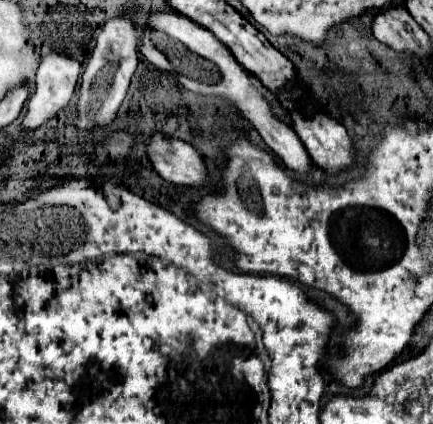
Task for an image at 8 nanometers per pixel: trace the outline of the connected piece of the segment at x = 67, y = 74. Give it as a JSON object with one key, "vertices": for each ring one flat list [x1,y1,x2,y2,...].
{"vertices":[[61,54,45,56,35,74,35,88,27,100,27,114,23,118,21,130,35,130,41,124,45,124,49,118,53,118,57,112,61,112,75,94,79,72,81,72,81,64,69,56,61,56]]}

